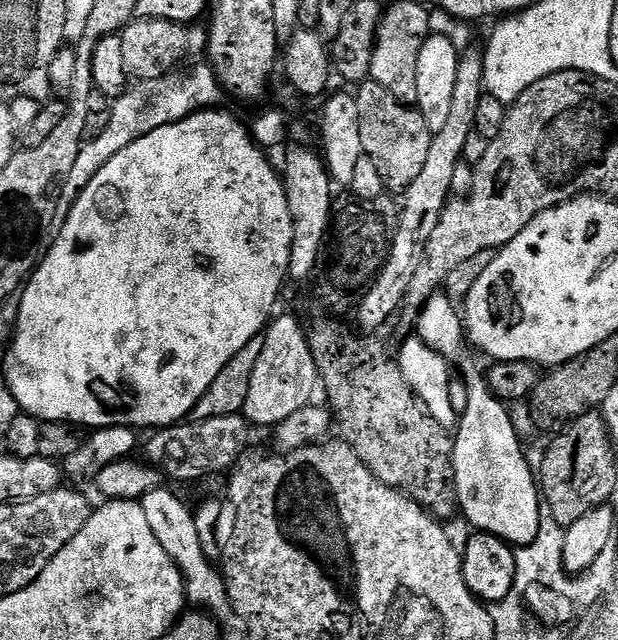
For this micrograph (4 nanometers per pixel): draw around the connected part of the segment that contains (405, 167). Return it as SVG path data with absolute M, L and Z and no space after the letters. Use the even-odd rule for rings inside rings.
M379 97L375 101L372 109L364 108L359 114L359 130L363 140L363 152L366 156L371 157L373 164L377 167L377 172L383 180L384 190L392 191L396 195L402 194L417 179L421 173L421 167L424 166L426 156L429 155L430 140L415 137L411 141L411 136L415 133L415 121L407 114L407 109L399 101L394 101L391 97Z

